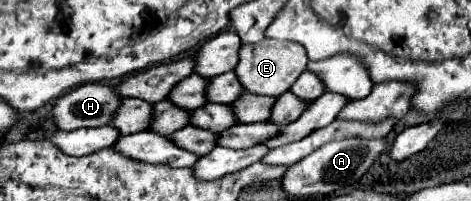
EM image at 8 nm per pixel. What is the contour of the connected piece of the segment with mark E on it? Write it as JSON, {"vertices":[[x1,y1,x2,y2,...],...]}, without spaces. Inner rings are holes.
{"vertices":[[262,39,252,45,242,45,240,49,240,63,236,65,236,75,246,91,256,95,270,95,280,97,286,93,294,81,300,77,300,73,306,69,308,57,304,53,304,47,292,41,276,41,276,39]]}

